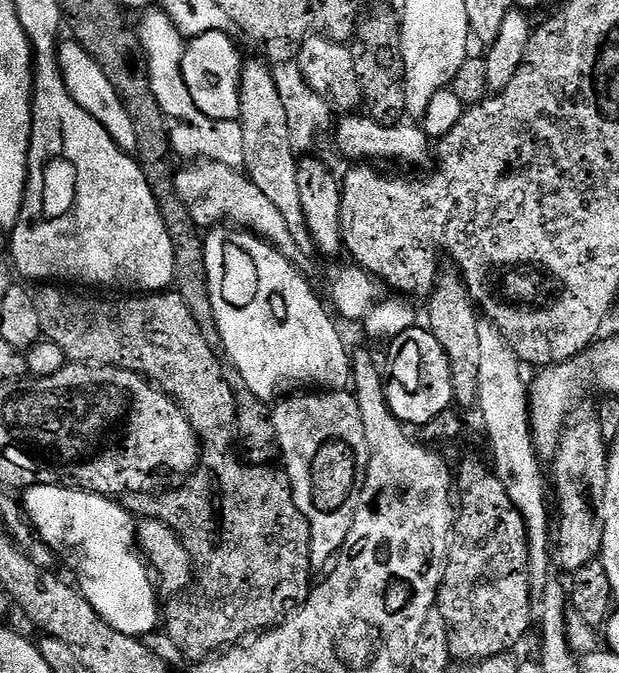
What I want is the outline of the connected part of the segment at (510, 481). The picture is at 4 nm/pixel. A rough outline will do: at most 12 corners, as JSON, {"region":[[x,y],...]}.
{"region":[[479,324],[476,403],[492,471],[523,516],[535,597],[552,579],[546,484],[523,365]]}

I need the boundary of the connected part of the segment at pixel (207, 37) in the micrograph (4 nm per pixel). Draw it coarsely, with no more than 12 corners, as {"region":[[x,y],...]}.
{"region":[[227,32],[187,41],[182,78],[215,120],[240,114],[242,55]]}

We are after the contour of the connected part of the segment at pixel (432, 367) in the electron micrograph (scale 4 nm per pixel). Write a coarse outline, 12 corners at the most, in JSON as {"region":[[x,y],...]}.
{"region":[[422,326],[391,341],[386,400],[421,428],[454,402],[449,360]]}

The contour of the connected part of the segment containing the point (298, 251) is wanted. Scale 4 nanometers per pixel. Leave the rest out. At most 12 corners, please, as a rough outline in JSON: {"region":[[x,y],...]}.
{"region":[[201,160],[175,173],[198,228],[263,236],[301,271],[309,255],[278,206],[239,167]]}

